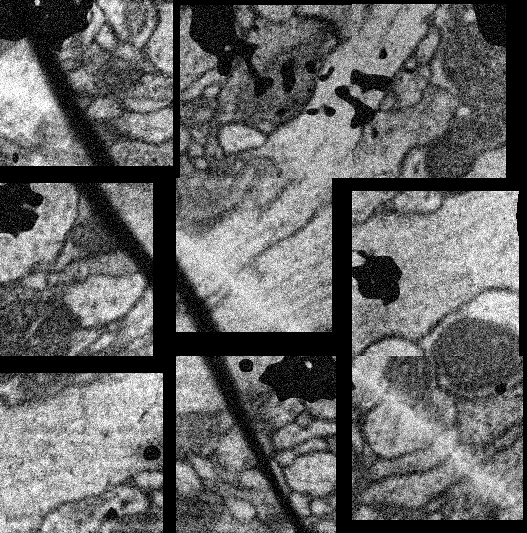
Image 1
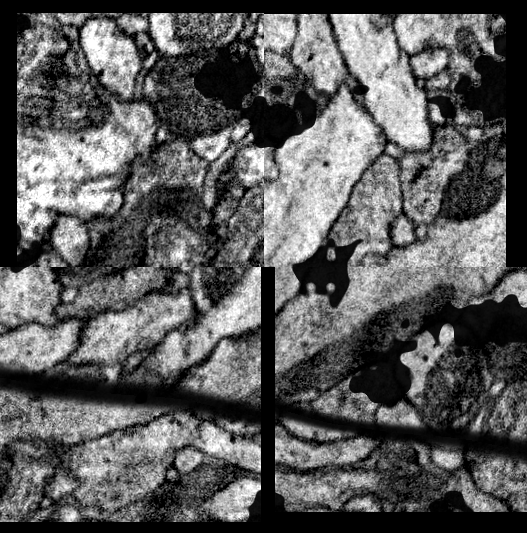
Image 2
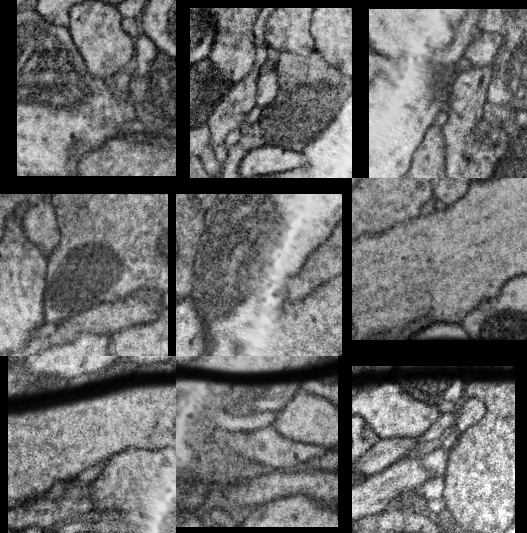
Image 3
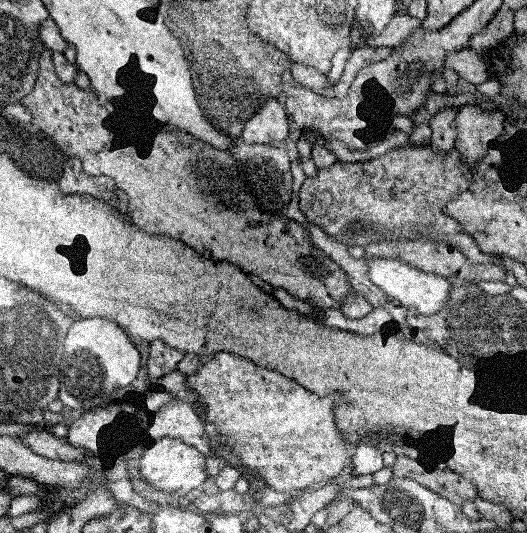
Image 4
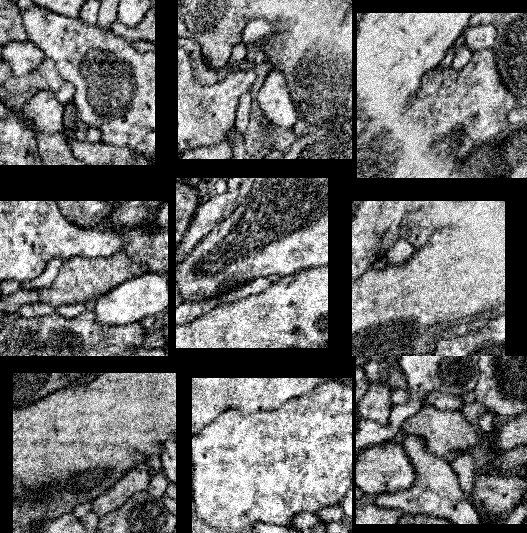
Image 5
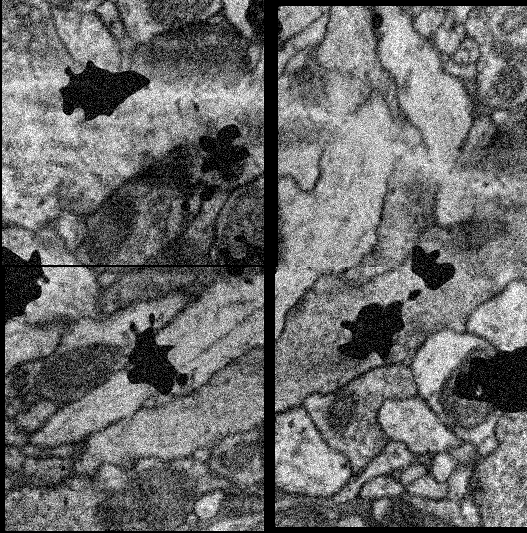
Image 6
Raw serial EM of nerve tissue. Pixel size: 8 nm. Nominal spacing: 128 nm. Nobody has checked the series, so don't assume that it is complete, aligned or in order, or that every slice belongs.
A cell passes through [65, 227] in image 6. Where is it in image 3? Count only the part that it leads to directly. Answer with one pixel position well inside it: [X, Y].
[40, 224]

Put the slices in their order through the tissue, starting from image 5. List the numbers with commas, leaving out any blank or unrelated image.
5, 4, 1, 3, 2, 6

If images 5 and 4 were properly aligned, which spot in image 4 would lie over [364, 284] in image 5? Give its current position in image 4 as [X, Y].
[148, 253]

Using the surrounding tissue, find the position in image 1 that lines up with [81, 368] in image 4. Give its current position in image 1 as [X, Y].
[414, 358]

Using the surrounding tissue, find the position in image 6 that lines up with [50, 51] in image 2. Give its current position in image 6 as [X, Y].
[24, 24]

